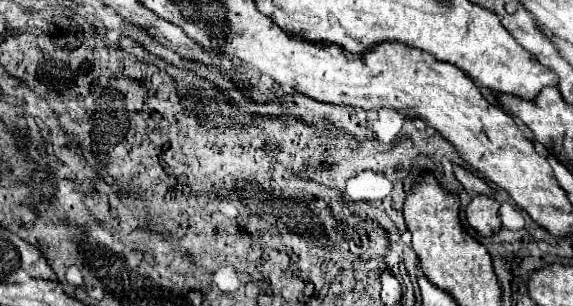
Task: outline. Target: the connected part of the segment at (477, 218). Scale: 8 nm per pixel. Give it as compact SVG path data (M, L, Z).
M482 194L474 196L466 208L466 220L478 234L492 236L502 228L498 208L500 208L500 202L496 198L482 196Z

